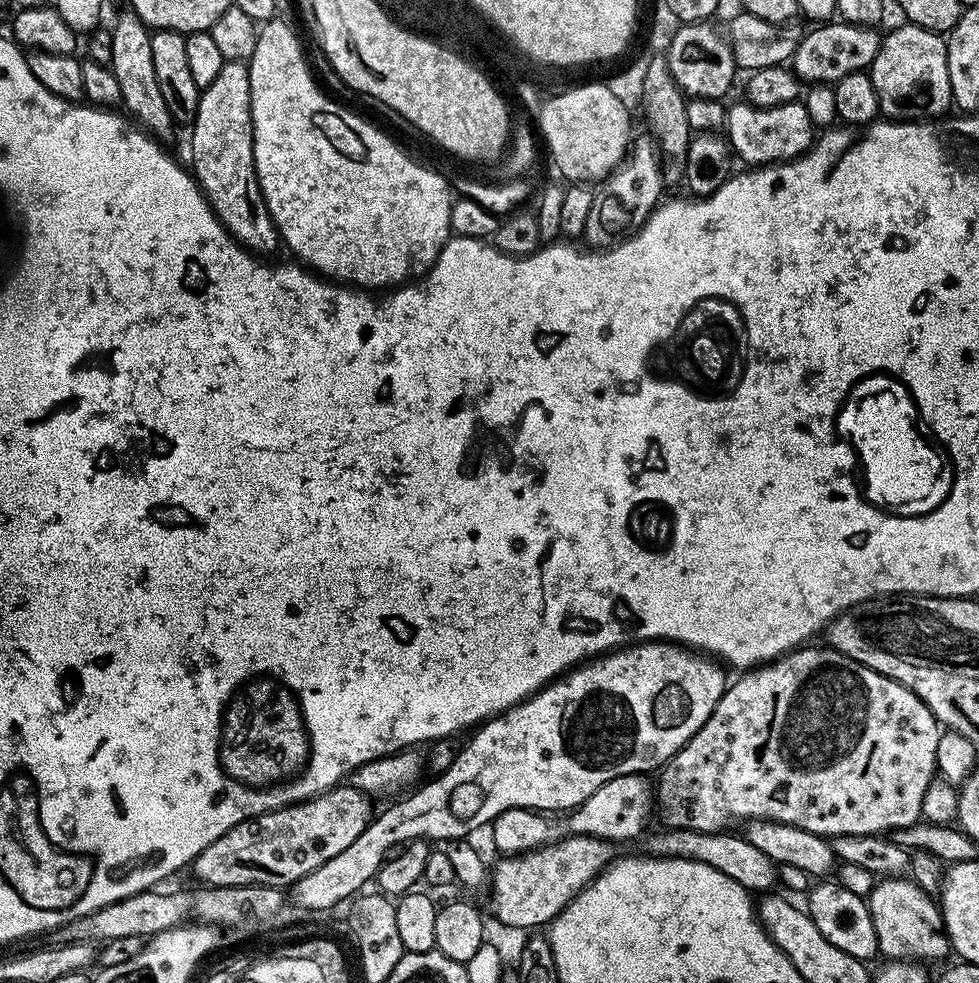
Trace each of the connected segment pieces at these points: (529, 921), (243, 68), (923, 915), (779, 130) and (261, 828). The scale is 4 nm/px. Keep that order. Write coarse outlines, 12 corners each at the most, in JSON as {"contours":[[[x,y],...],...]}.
{"contours":[[[568,836],[505,855],[490,876],[508,928],[551,925],[612,863],[611,840]],[[225,60],[200,93],[190,171],[222,226],[281,247],[254,166],[250,70]],[[913,879],[866,899],[885,961],[949,955],[937,901]],[[803,102],[727,105],[726,140],[748,163],[812,149]],[[355,786],[243,820],[190,872],[287,889],[372,821]]]}

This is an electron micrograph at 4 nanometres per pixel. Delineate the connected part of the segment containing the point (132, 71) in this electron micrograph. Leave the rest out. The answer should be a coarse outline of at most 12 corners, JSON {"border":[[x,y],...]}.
{"border":[[125,10],[111,25],[123,111],[168,142],[174,129],[154,75],[152,32]]}

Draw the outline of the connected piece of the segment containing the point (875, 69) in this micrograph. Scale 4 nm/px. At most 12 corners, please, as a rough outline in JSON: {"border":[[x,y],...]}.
{"border":[[917,24],[881,39],[880,116],[932,122],[953,102],[945,37]]}

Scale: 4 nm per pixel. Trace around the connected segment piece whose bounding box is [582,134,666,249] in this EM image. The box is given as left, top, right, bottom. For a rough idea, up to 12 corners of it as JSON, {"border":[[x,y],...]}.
{"border":[[637,135],[595,189],[582,237],[611,248],[640,229],[666,181],[651,135]]}

